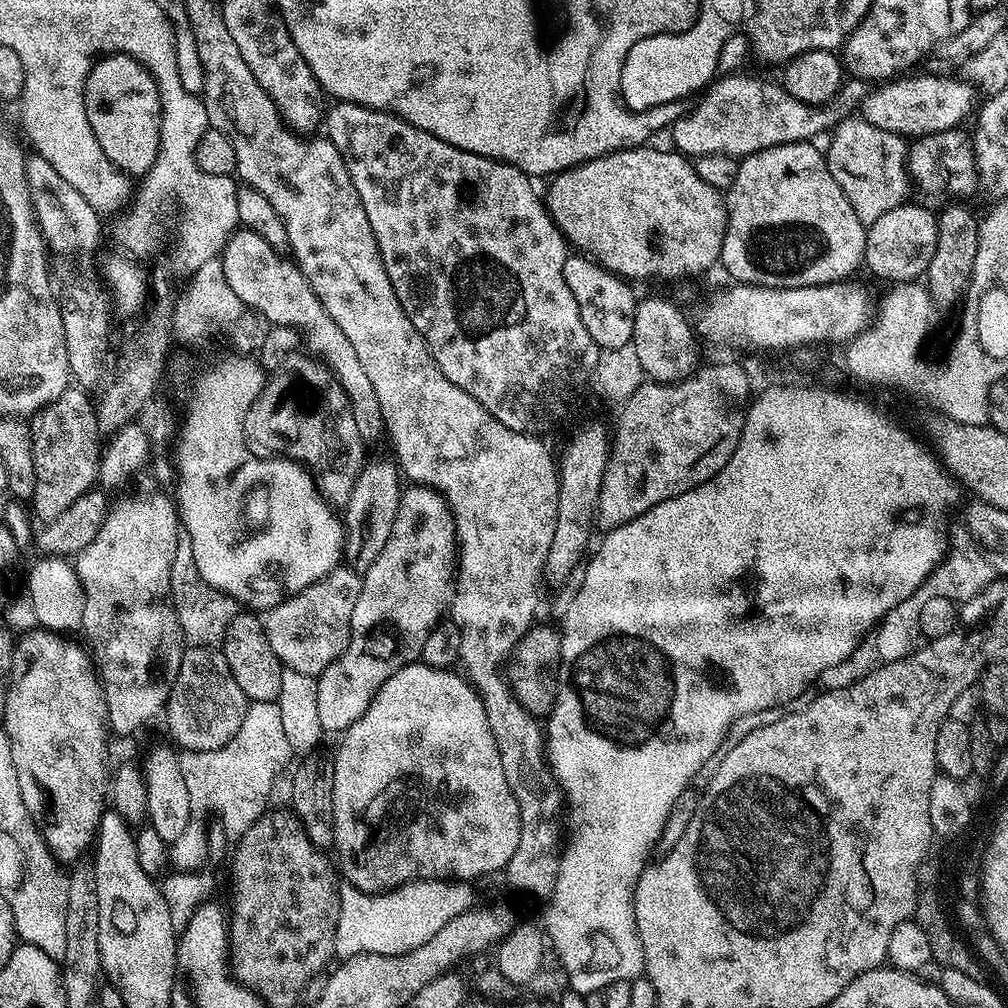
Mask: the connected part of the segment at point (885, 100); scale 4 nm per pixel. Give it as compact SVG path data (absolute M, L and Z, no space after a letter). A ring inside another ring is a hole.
M904 74L899 78L877 83L869 91L859 109L865 120L905 138L919 138L959 128L965 123L963 120L968 115L970 117L973 115L978 104L978 100L976 102L978 92L967 79L955 80L952 76L908 75L912 74Z

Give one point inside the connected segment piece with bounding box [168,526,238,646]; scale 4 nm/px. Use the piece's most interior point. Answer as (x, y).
(204, 613)

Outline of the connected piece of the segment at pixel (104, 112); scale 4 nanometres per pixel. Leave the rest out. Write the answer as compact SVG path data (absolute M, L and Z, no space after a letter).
M108 54L93 63L84 80L82 110L115 169L132 178L150 170L160 145L160 95L152 75L134 57Z

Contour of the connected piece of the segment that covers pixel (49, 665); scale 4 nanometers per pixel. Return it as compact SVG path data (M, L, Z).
M29 631L15 641L12 669L6 680L8 693L4 696L3 731L12 743L14 770L18 774L18 790L22 790L22 802L26 802L26 810L40 829L49 852L60 862L79 861L87 853L84 851L93 847L94 837L105 815L106 793L110 788L110 729L104 689L100 687L100 677L91 655L81 648L72 638L58 632Z

